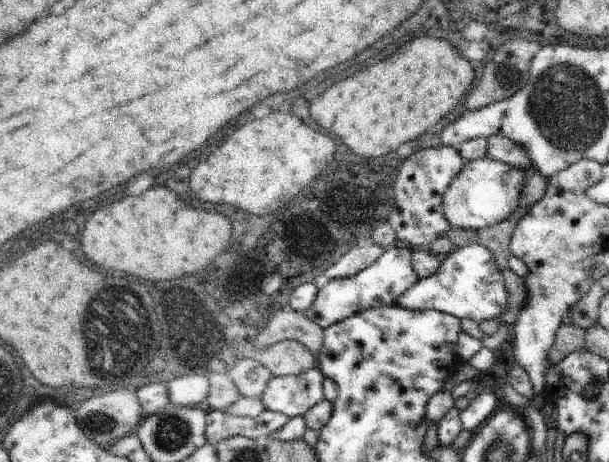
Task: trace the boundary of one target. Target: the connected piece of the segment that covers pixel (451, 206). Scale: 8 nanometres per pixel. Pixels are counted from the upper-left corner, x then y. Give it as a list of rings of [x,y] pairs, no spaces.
[[[480,158],[462,166],[462,170],[452,178],[444,196],[442,196],[442,212],[444,220],[450,228],[458,230],[482,230],[498,224],[508,218],[518,202],[518,194],[526,184],[530,172],[516,170],[502,162],[492,162],[488,158]]]

